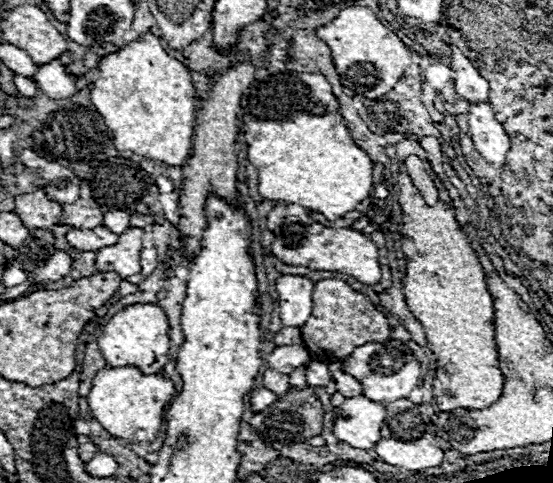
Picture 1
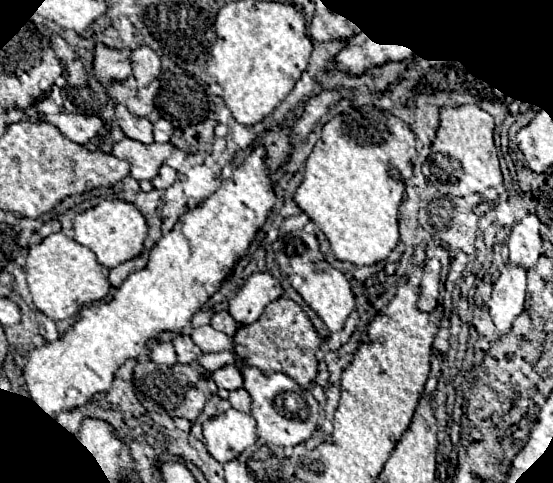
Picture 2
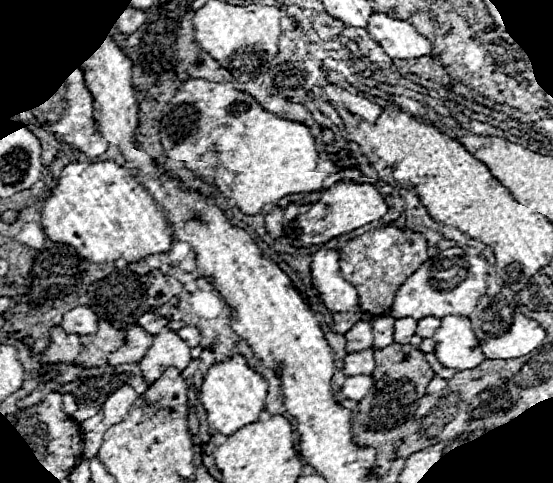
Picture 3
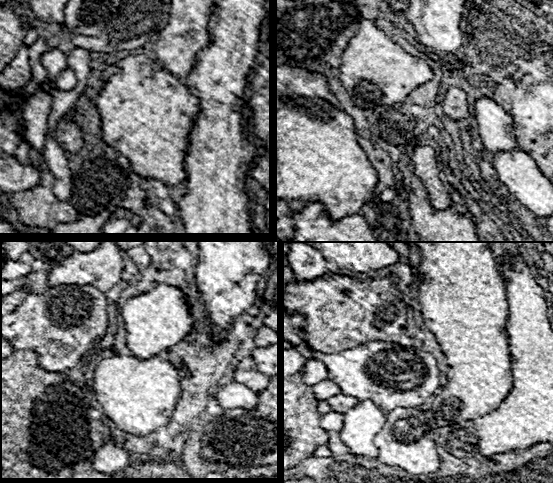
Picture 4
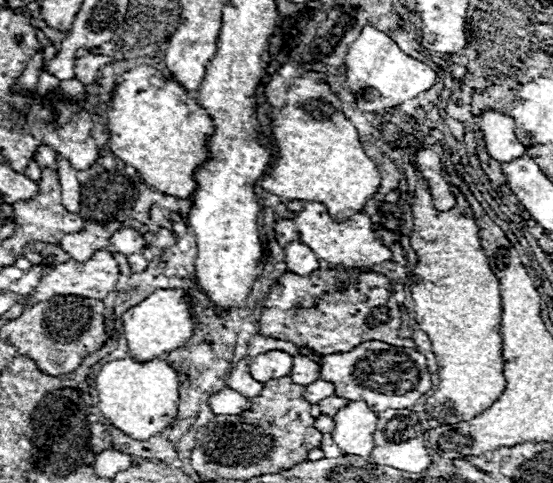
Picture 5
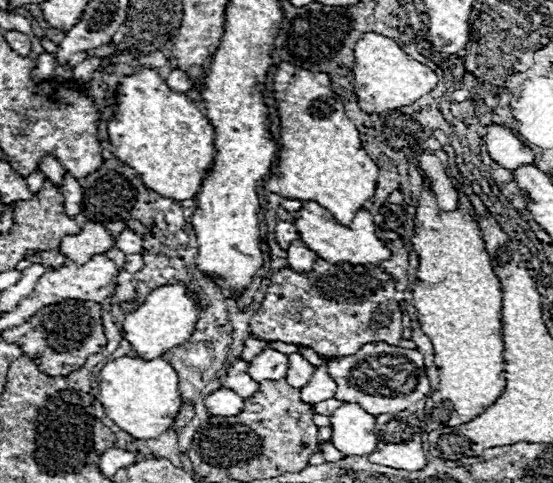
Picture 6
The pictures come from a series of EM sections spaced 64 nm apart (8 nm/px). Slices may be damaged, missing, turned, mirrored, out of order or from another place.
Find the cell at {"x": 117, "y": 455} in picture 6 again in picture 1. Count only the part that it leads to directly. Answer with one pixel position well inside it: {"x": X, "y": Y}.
{"x": 103, "y": 465}

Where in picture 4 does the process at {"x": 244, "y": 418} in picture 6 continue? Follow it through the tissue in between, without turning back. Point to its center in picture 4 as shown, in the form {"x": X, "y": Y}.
{"x": 237, "y": 439}

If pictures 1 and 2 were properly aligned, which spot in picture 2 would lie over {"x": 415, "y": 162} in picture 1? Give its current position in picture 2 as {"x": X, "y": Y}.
{"x": 435, "y": 265}

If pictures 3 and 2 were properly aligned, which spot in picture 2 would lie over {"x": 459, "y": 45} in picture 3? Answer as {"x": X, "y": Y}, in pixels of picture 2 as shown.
{"x": 516, "y": 371}

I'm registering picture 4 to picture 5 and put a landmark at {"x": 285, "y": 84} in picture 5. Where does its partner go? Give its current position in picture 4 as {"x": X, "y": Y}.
{"x": 284, "y": 83}

